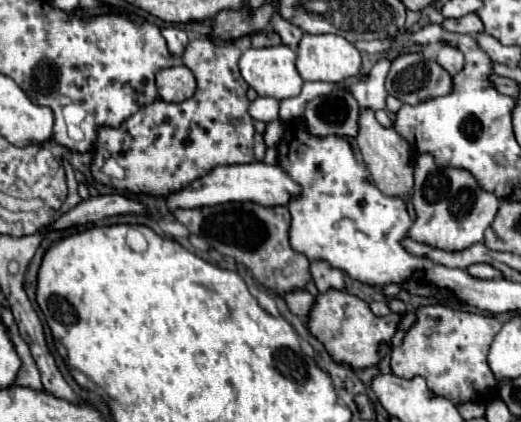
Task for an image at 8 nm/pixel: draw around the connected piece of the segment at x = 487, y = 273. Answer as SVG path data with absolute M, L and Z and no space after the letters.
M476 263L476 265L470 265L466 269L472 277L478 277L478 279L496 279L500 277L500 271L488 263Z

